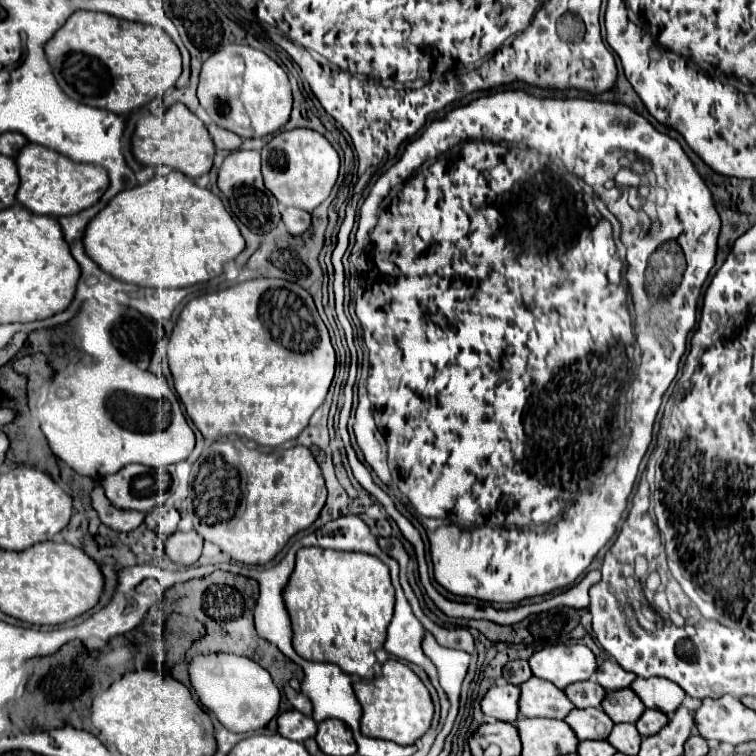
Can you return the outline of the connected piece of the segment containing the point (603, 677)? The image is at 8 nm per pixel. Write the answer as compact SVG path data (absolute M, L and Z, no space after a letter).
M608 659L604 661L598 671L596 671L596 681L600 681L600 685L606 691L618 691L618 689L626 689L632 685L632 681L636 679L634 673L622 669L616 661Z

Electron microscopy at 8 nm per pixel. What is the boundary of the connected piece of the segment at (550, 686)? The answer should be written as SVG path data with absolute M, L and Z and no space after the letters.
M532 677L520 687L522 687L520 713L524 717L564 719L574 709L574 703L566 697L566 693L550 681Z

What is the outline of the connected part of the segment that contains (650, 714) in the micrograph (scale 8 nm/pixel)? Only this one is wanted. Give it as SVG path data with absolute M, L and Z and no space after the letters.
M646 709L644 715L636 723L642 737L656 735L664 725L668 725L668 717L662 711L656 711L656 709Z

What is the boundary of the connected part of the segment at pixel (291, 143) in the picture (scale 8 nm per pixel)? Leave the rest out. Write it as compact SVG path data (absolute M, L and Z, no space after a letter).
M292 129L278 133L262 149L262 175L268 191L284 205L314 211L332 191L340 169L338 151L330 141L312 129Z

